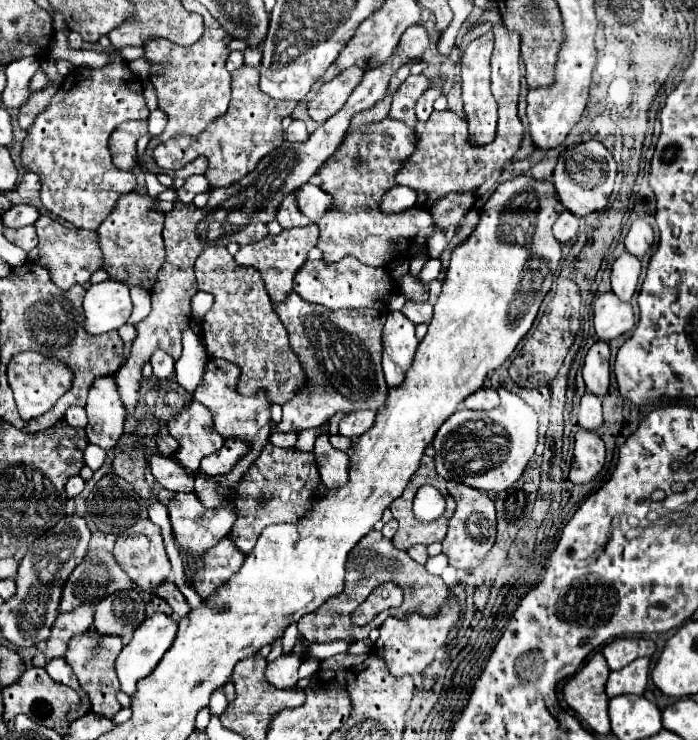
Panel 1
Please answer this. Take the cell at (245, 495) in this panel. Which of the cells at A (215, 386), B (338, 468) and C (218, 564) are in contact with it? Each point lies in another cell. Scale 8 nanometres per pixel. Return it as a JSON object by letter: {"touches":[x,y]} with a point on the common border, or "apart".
{"A":{"touches":[249,468]},"B":{"touches":[317,468]},"C":{"touches":[236,545]}}

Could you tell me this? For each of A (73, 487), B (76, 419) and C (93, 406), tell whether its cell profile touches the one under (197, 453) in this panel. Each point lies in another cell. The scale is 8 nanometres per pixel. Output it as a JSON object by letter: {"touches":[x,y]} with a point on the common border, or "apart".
{"A":"apart","B":"apart","C":"apart"}

